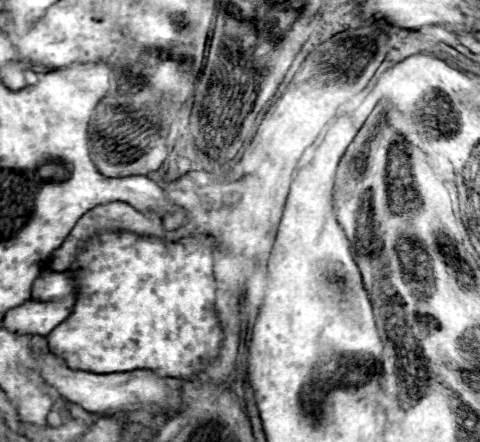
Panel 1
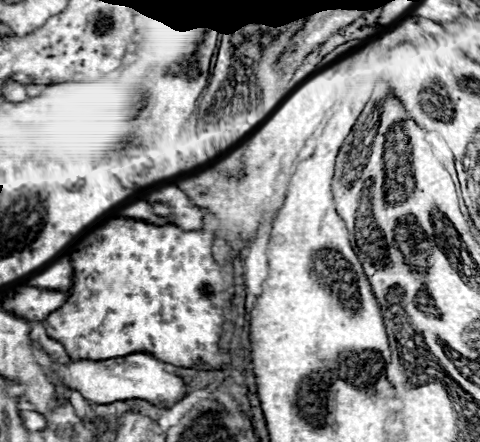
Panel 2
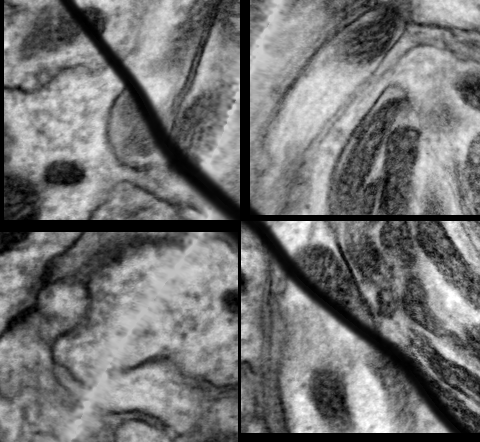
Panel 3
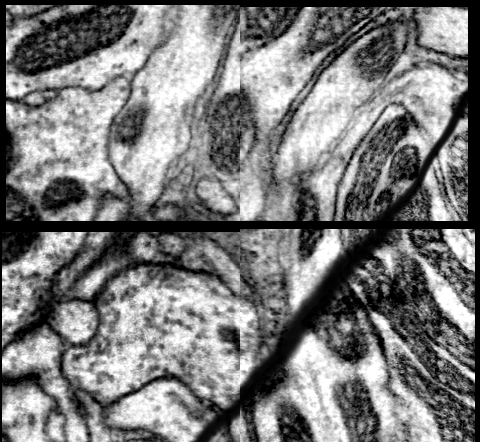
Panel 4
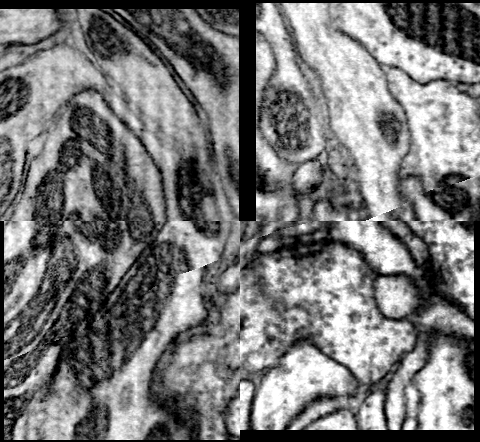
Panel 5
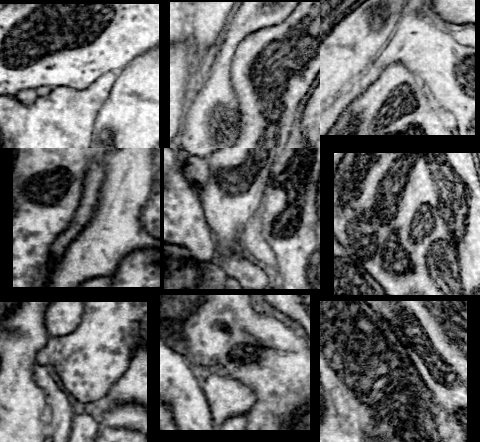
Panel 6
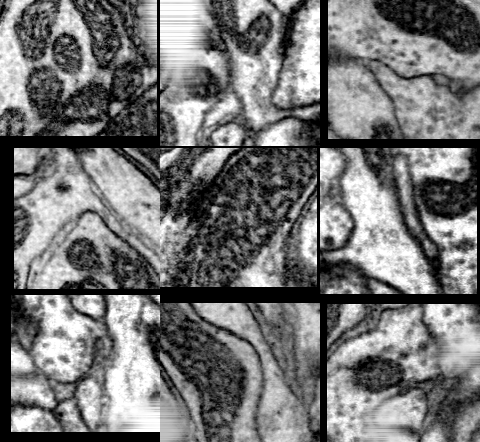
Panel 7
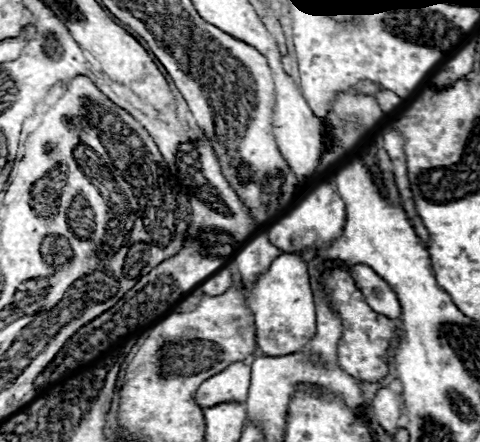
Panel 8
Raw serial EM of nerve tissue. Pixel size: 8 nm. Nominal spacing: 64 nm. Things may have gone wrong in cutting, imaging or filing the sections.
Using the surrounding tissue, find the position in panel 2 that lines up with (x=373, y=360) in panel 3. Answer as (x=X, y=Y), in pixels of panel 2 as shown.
(x=352, y=378)

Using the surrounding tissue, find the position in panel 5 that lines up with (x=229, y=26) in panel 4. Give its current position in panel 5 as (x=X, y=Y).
(x=287, y=14)

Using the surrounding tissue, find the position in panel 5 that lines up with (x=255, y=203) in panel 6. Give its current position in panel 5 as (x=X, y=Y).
(x=234, y=214)

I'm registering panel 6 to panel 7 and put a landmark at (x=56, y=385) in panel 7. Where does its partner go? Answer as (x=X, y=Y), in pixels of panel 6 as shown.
(x=100, y=403)

